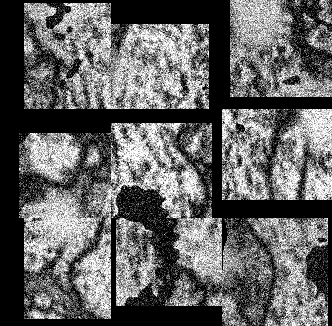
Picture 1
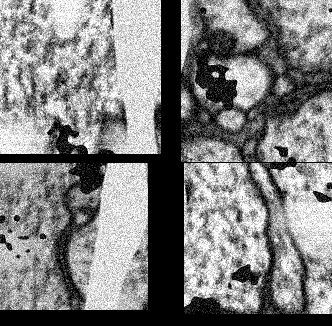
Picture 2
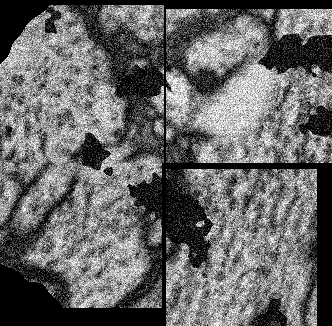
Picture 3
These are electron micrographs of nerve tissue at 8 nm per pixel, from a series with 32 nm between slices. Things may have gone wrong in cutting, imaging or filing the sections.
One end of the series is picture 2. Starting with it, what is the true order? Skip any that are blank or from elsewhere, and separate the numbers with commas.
2, 3, 1

